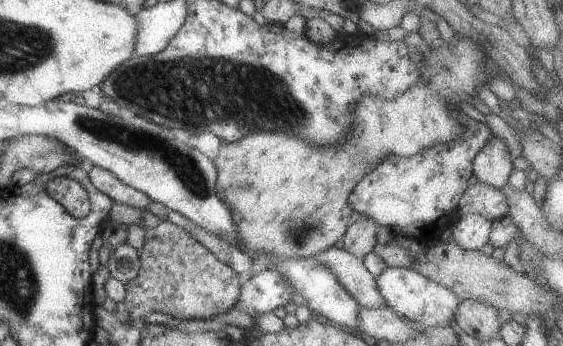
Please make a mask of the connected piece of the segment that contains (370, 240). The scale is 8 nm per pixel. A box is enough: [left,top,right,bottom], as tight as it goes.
[342,217,379,258]

